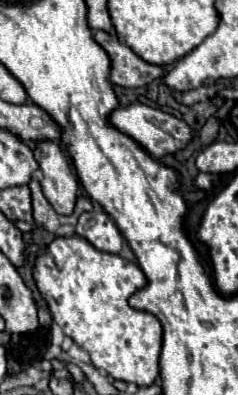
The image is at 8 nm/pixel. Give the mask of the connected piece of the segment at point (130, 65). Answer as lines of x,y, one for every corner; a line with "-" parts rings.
102,30
94,32
94,40
106,50
110,58
110,82
124,88
146,86
162,74
162,66
148,64
140,60
116,34
106,34

